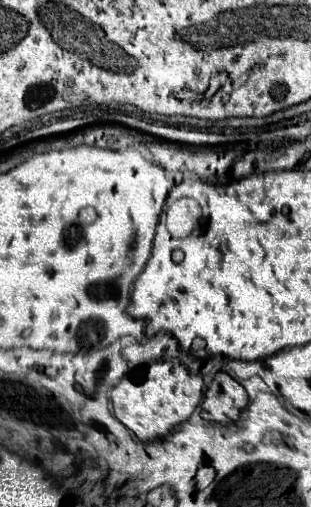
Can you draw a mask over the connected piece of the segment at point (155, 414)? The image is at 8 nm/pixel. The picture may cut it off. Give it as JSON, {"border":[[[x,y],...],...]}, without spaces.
{"border":[[[160,360],[146,366],[132,368],[120,384],[112,390],[114,416],[136,434],[140,440],[152,440],[166,436],[176,424],[188,420],[202,400],[204,378],[202,374],[190,374],[182,364]]]}

